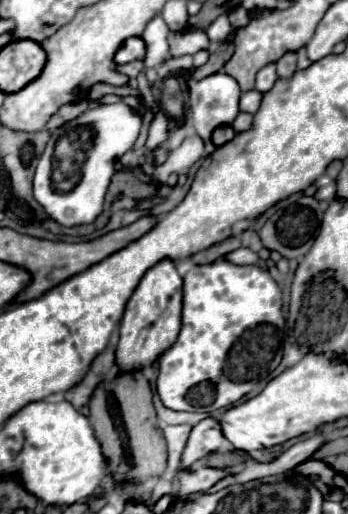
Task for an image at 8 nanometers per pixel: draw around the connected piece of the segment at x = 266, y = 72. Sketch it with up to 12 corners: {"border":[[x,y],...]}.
{"border":[[268,63],[256,75],[256,89],[266,93],[276,81],[276,65]]}

